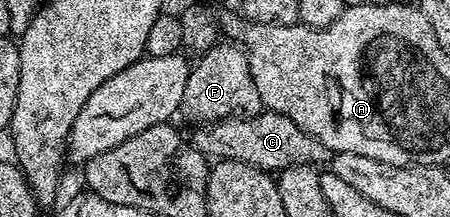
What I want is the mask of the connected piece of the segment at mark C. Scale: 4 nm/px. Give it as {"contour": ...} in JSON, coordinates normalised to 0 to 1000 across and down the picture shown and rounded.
{"contour":[[[582,512],[564,539],[498,539],[493,558],[456,567],[431,594],[438,599],[424,627],[424,664],[456,710],[458,728],[529,742],[569,779],[622,788],[667,760],[704,770],[711,742],[729,747],[736,724],[736,691],[720,659],[618,521]]]}

